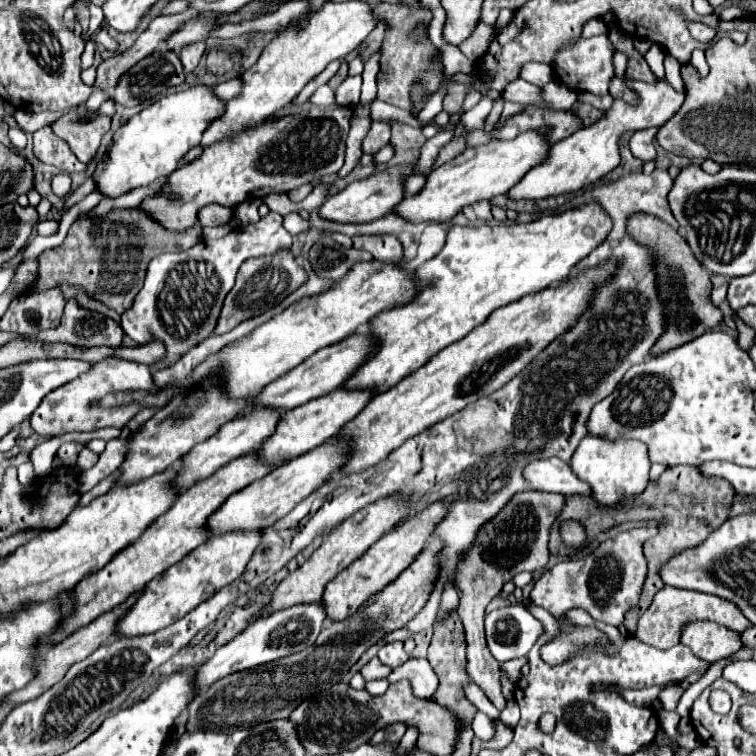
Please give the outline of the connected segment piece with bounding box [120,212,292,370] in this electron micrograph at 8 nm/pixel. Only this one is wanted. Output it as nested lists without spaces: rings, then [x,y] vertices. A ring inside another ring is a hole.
[[[270,212],[266,218],[260,218],[256,224],[240,226],[218,240],[202,240],[182,254],[160,254],[150,262],[144,286],[136,294],[132,308],[122,314],[120,326],[140,346],[152,340],[164,342],[166,356],[164,360],[158,360],[152,368],[154,370],[172,368],[190,348],[194,348],[214,332],[222,310],[222,302],[226,294],[232,290],[242,262],[254,256],[274,254],[280,248],[290,248],[290,246],[292,246],[292,236],[284,230],[282,216]],[[188,280],[194,280],[194,300],[180,298],[178,288],[182,286],[182,282],[186,282],[186,288],[192,286],[188,284]]]

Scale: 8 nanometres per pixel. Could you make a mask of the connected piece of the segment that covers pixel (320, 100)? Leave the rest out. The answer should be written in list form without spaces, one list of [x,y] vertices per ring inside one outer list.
[[[320,86],[318,90],[316,90],[316,94],[312,96],[312,104],[316,104],[316,106],[332,106],[334,104],[334,92],[332,92],[332,88],[330,86]]]

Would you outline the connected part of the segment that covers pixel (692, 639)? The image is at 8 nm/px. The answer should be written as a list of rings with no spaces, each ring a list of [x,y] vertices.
[[[692,622],[684,626],[682,642],[690,646],[690,650],[707,662],[715,662],[725,658],[740,648],[740,634],[732,632],[720,624],[712,622]]]

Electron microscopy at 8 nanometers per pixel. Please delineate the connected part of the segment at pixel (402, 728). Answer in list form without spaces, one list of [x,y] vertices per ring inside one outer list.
[[[390,724],[388,728],[380,728],[380,732],[376,732],[376,736],[372,736],[372,744],[378,744],[378,742],[400,742],[400,738],[404,736],[406,732],[406,724]]]

